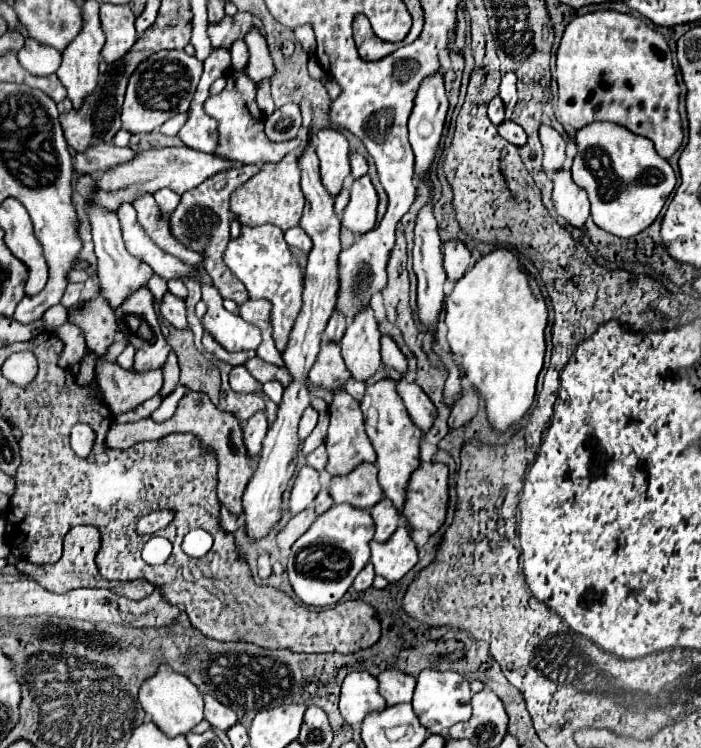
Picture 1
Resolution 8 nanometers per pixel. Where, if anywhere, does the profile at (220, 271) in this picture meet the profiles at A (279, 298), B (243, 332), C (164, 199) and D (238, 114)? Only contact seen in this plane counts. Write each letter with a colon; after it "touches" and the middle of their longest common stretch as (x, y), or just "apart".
A: touches (232, 271)
B: touches (218, 291)
C: touches (177, 205)
D: touches (248, 164)

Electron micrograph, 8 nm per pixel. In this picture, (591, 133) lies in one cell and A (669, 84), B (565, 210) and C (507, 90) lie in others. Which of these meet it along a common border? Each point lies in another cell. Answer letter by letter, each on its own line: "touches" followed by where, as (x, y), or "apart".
A: touches (630, 131)
B: touches (583, 190)
C: apart

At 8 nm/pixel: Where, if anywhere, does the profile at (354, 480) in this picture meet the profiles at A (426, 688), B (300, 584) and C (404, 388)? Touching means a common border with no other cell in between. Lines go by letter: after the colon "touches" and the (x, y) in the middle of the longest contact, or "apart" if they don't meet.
A: apart
B: touches (352, 505)
C: apart

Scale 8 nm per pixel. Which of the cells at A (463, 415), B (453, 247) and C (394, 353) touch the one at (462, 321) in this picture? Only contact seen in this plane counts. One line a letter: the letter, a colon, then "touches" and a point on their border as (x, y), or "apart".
A: touches (478, 394)
B: touches (463, 273)
C: apart

